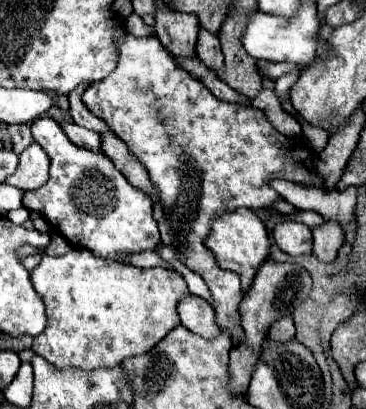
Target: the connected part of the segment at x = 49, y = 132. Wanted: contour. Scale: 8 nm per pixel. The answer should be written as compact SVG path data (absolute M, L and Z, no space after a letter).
M37 118L31 124L31 134L33 134L35 142L51 158L51 176L49 176L45 186L41 186L33 192L25 192L23 206L27 210L41 212L49 220L49 224L65 240L69 240L73 246L91 250L93 256L105 258L105 260L111 260L111 262L125 264L129 254L137 254L137 252L143 252L143 250L153 250L159 244L159 230L157 230L157 222L153 218L151 198L147 194L143 194L139 188L131 186L127 182L127 178L123 178L123 174L119 174L119 170L115 170L113 162L105 154L75 146L63 134L61 126L53 118Z

